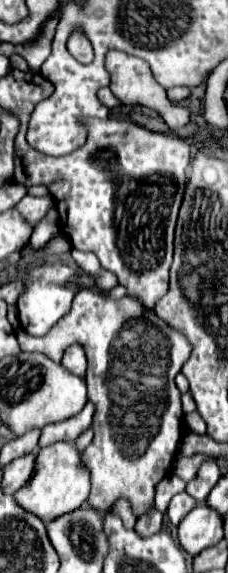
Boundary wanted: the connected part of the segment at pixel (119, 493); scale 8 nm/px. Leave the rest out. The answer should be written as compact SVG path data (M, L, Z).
M82 288L72 302L70 314L66 314L46 336L30 336L22 330L16 332L18 344L24 352L42 352L50 360L60 362L62 354L68 346L80 344L88 358L88 400L92 400L96 412L92 420L94 438L90 446L82 452L82 462L86 462L86 468L90 470L90 482L92 492L88 496L88 504L94 510L108 512L116 500L126 498L132 506L134 516L140 516L140 512L146 512L150 504L154 504L154 492L156 484L170 474L172 462L176 460L178 444L182 438L180 422L182 422L182 402L180 402L180 390L174 384L176 374L182 370L182 364L188 360L192 346L188 340L172 330L164 320L158 320L158 316L150 310L146 310L138 300L122 298L122 300L110 300L100 290L86 290Z

